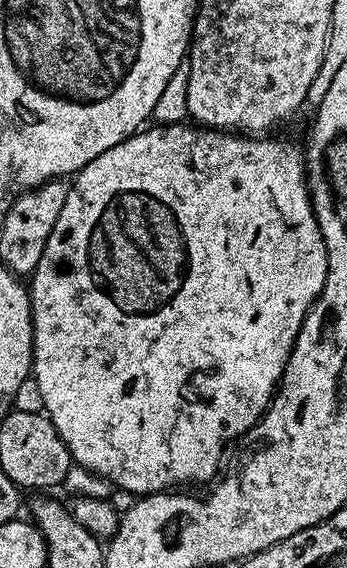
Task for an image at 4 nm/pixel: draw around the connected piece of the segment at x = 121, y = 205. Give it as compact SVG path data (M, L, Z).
M176 122L173 126L153 124L150 127L150 130L142 129L140 132L126 136L123 141L115 144L115 148L102 150L99 156L95 156L91 160L91 164L78 169L69 187L69 195L62 206L62 212L59 213L59 218L47 238L42 259L39 260L38 266L31 275L33 286L31 282L28 287L29 302L33 305L33 369L31 376L39 386L44 413L51 420L55 432L59 432L63 444L67 444L69 457L78 467L104 478L113 488L125 489L127 493L134 496L159 494L170 488L184 487L181 486L184 482L205 482L208 478L216 479L218 477L217 465L221 462L221 453L224 452L225 445L232 438L240 439L248 434L250 428L260 422L261 415L273 401L273 395L285 371L289 354L299 336L299 328L303 324L307 312L313 306L313 302L321 295L321 289L325 287L329 271L329 257L325 251L325 241L313 215L313 204L309 201L309 188L305 177L305 156L300 145L284 142L281 138L269 138L273 136L242 136L236 132L211 130L185 122Z

